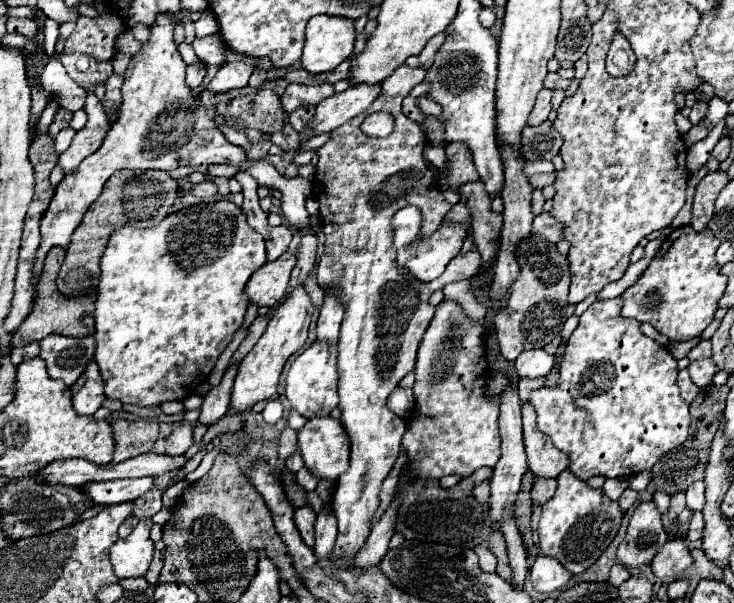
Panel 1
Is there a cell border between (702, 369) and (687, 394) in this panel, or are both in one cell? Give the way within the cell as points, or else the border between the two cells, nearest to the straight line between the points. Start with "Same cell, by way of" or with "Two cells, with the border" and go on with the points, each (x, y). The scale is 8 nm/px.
Two cells, with the border (688, 368), (693, 384), (696, 384), (700, 389)

